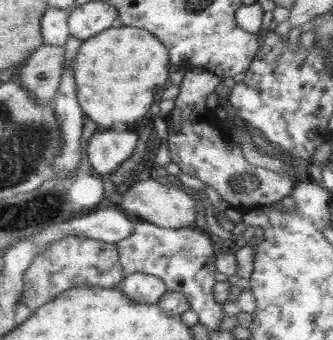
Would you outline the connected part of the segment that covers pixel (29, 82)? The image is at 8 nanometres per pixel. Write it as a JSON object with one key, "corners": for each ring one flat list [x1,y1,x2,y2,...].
{"corners":[[45,44,35,52,35,55,26,62,26,65,24,64,17,80,24,83,24,86,39,100,39,103,52,105,58,96,59,88,65,75,65,64,66,48]]}

